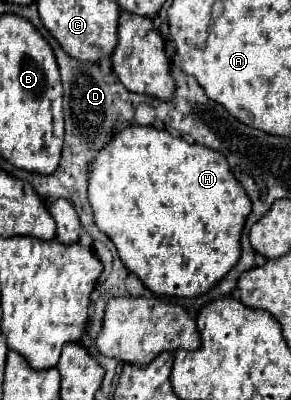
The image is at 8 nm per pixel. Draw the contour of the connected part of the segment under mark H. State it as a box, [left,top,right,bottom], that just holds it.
[88,126,250,296]

